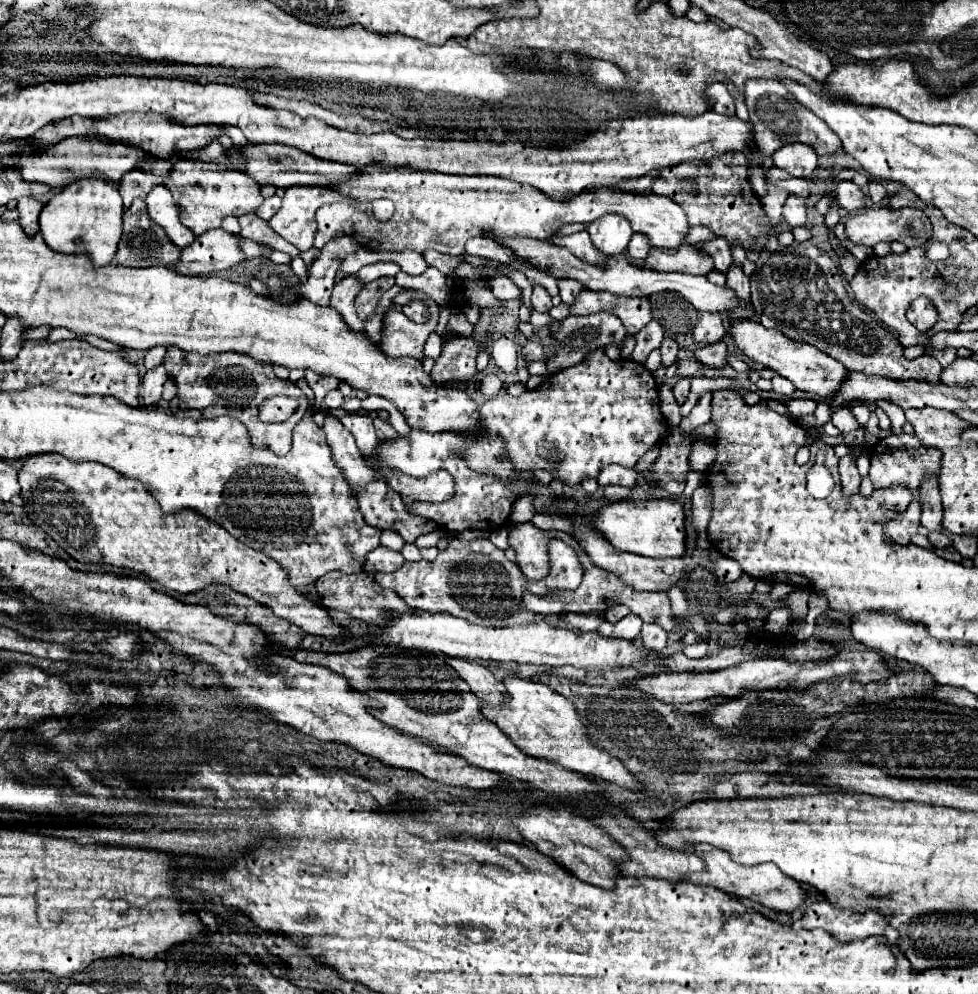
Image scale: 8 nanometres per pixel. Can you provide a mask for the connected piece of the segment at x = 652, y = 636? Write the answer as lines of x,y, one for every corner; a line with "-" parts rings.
643,624
639,640
645,650
663,650
667,644
667,634
657,624

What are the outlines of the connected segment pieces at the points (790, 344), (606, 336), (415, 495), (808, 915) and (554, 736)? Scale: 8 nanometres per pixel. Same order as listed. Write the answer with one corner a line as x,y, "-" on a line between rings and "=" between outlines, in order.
739,320
729,326
729,332
731,332
731,338
735,340
735,346
739,350
743,350
747,358
751,358
757,364
761,364
763,368
769,368
769,370
781,374
783,378
791,380
797,386
797,390
811,392
821,398
833,398
835,392
839,392
843,378
847,378
847,374
849,374
849,370
841,362
823,354
815,346
805,344
805,342
795,342
795,340
783,336
779,330
763,328
755,320
=
597,312
597,314
587,314
587,316
567,316
561,322
561,328
557,332
551,332
551,350
549,350
549,360
547,360
547,372
553,374
561,368
569,368
573,364
579,364
589,352
603,348
613,342
623,342
627,336
621,320
609,312
=
393,470
385,476
385,480
393,490
401,494
407,508
413,502
445,502
453,494
453,478
445,470
427,474
423,478
411,478
=
815,900
805,908
801,926
807,930
827,930
837,942
851,942
855,938
879,936
887,926
887,918
881,916
877,910
867,910
865,914
859,914
853,910
835,908
827,900
=
509,674
503,684
511,694
505,706
503,708
483,706
481,711
511,738
511,742
515,742
515,746
519,746
519,750
531,754
533,758
555,762
567,770
617,784
625,790
643,792
643,784
621,764
619,758
607,754
589,740
587,726
581,722
579,714
575,712
575,706
565,696
553,692
545,684
525,680
515,674

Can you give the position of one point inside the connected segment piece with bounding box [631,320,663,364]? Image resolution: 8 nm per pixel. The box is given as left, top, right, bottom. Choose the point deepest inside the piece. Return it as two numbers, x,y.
649,338

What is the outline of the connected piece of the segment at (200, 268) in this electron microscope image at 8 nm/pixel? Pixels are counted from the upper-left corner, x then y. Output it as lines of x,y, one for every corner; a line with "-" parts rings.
223,228
209,230
181,250
181,258
175,270
183,276
207,276
239,264
243,252
237,246
237,238
227,234

